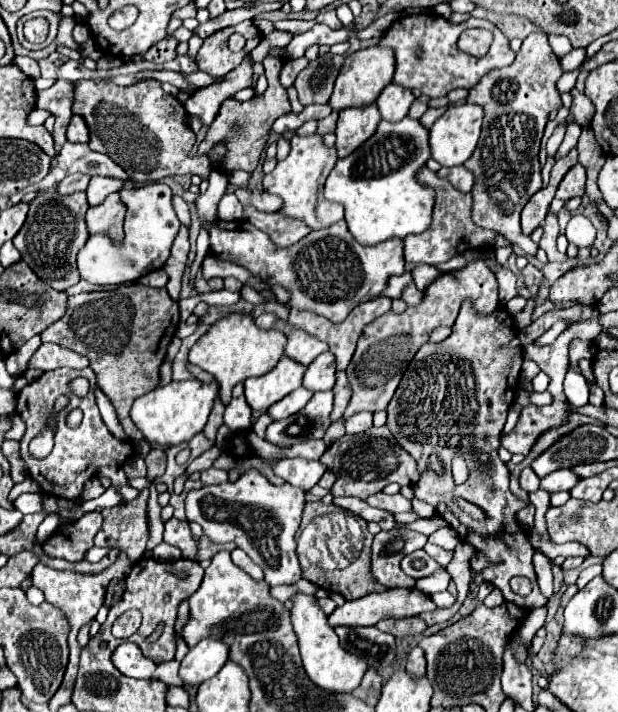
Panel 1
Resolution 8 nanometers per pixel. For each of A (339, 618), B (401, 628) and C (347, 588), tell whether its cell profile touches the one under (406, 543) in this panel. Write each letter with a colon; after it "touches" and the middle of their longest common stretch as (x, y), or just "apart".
A: touches (399, 587)
B: apart
C: touches (370, 565)

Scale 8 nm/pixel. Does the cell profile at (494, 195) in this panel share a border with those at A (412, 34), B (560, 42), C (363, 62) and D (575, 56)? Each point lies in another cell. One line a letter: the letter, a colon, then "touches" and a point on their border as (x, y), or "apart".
A: touches (493, 69)
B: touches (551, 47)
C: apart
D: touches (560, 66)

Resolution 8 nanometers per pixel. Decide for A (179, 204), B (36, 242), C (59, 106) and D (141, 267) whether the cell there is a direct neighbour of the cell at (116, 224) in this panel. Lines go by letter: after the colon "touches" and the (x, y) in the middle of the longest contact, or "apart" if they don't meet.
A: apart
B: touches (86, 222)
C: apart
D: touches (122, 223)

